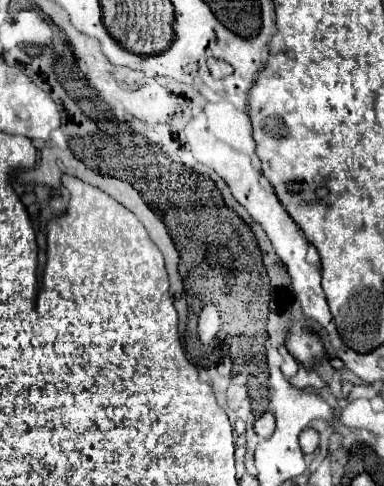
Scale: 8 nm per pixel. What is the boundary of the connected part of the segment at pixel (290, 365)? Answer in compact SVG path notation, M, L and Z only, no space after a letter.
M281 345L281 347L279 347L279 351L281 351L281 355L283 355L283 365L281 365L283 375L285 375L287 379L291 379L291 377L297 373L299 363L297 363L297 361L295 361L295 357L287 351L287 347L285 347L285 345Z

